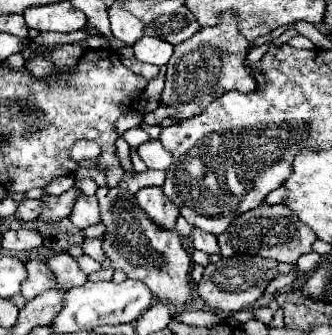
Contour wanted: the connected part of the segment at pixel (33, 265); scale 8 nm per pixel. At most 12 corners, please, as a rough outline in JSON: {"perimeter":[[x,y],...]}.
{"perimeter":[[27,262],[29,278],[21,296],[31,302],[55,288],[55,276],[45,262]]}

